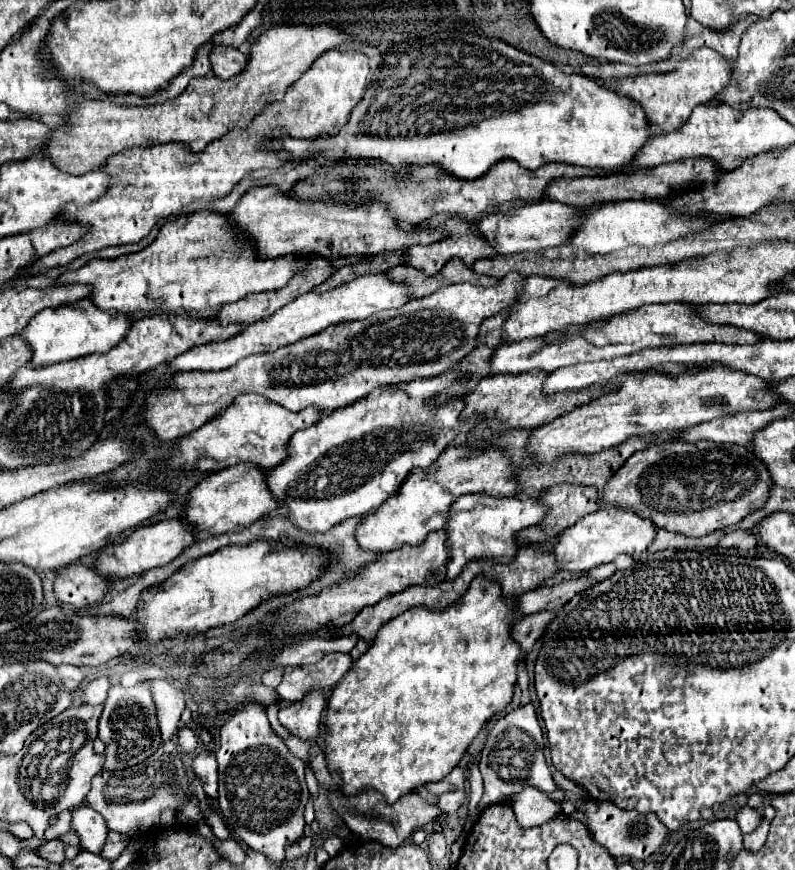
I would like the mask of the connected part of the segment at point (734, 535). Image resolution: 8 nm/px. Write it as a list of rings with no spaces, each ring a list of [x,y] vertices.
[[[732,531],[728,533],[722,541],[720,541],[720,547],[722,549],[752,549],[752,547],[758,547],[758,539],[754,533],[748,533],[748,531]]]

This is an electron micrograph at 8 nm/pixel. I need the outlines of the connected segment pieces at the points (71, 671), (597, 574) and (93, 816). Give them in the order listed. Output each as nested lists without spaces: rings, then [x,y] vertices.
[[[66,665],[66,667],[58,667],[58,671],[62,671],[62,683],[64,683],[64,687],[66,687],[68,691],[78,689],[80,683],[84,681],[84,677],[86,677],[80,667],[70,667],[70,665]]]
[[[614,562],[602,564],[597,568],[590,570],[585,576],[592,581],[601,582],[617,571],[617,567]]]
[[[80,805],[72,809],[72,823],[70,829],[78,835],[80,847],[90,853],[100,853],[106,841],[106,823],[98,811],[88,805]]]

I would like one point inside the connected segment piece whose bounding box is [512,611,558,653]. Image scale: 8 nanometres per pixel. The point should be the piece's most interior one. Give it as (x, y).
(528, 631)

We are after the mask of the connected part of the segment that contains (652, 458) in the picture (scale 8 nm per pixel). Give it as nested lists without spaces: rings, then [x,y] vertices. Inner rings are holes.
[[[682,439],[666,441],[666,447],[658,443],[652,443],[644,451],[636,451],[628,461],[626,467],[606,483],[606,493],[602,503],[608,507],[626,507],[632,509],[634,513],[654,519],[656,527],[674,531],[674,533],[684,533],[690,537],[702,537],[718,529],[726,529],[730,525],[740,523],[746,515],[752,511],[758,511],[764,507],[764,503],[770,497],[772,489],[772,477],[766,471],[766,465],[758,455],[736,443],[714,443],[714,441],[698,441],[698,443],[688,443]]]

